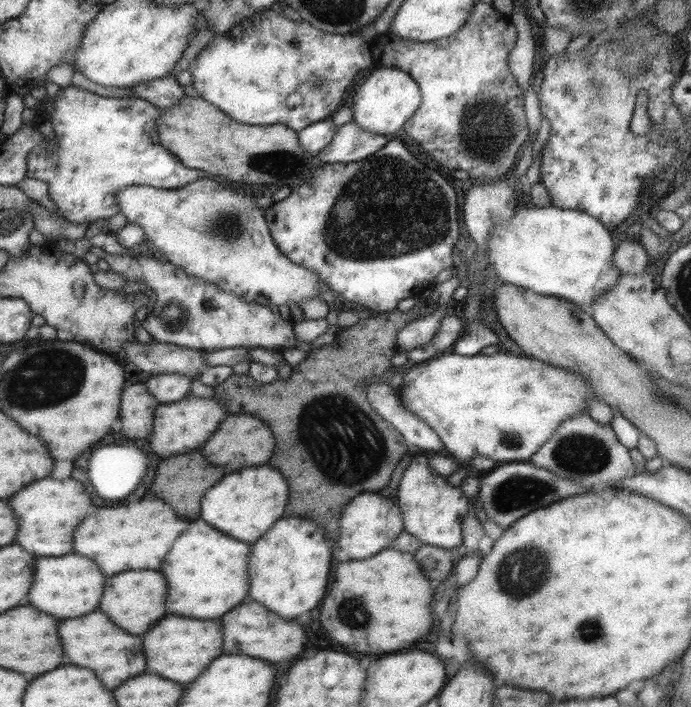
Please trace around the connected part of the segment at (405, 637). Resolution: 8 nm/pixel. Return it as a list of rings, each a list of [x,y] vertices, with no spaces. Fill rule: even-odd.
[[[391,546],[368,560],[340,562],[334,570],[334,582],[322,602],[322,626],[332,640],[364,654],[394,652],[410,646],[432,628],[432,586],[420,572],[414,553],[400,552]]]

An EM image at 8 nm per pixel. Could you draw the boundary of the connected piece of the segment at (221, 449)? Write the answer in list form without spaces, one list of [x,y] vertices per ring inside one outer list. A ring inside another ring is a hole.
[[[228,414],[220,424],[218,430],[204,443],[202,454],[210,464],[224,466],[226,472],[248,468],[248,466],[262,466],[268,462],[268,454],[274,452],[274,438],[268,430],[268,425],[261,422],[252,414]]]

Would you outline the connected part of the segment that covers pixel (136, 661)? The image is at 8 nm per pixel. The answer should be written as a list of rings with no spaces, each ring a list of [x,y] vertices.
[[[98,610],[78,618],[62,620],[58,624],[58,634],[68,660],[74,662],[76,666],[94,670],[102,686],[112,690],[122,682],[126,682],[128,678],[142,674],[146,670],[146,658],[144,658],[142,638],[132,636],[126,630],[118,628],[104,612],[98,612]]]

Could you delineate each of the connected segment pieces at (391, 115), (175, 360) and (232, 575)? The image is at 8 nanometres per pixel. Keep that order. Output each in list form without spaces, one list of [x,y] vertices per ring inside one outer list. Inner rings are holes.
[[[380,67],[372,69],[368,80],[356,90],[352,97],[353,119],[366,131],[380,135],[402,130],[404,123],[420,108],[422,93],[412,75],[399,68]]]
[[[136,340],[124,343],[125,358],[133,362],[136,368],[151,374],[184,374],[184,376],[195,380],[202,374],[202,370],[208,366],[204,351],[157,341],[149,342],[148,344],[141,344]]]
[[[194,520],[186,532],[182,532],[172,546],[172,550],[166,554],[162,562],[162,574],[168,580],[168,596],[166,596],[167,614],[178,616],[190,616],[200,620],[221,619],[232,608],[242,603],[249,595],[250,576],[248,576],[248,550],[250,544],[246,541],[236,542],[234,538],[228,538],[220,530],[212,528],[204,520]]]

